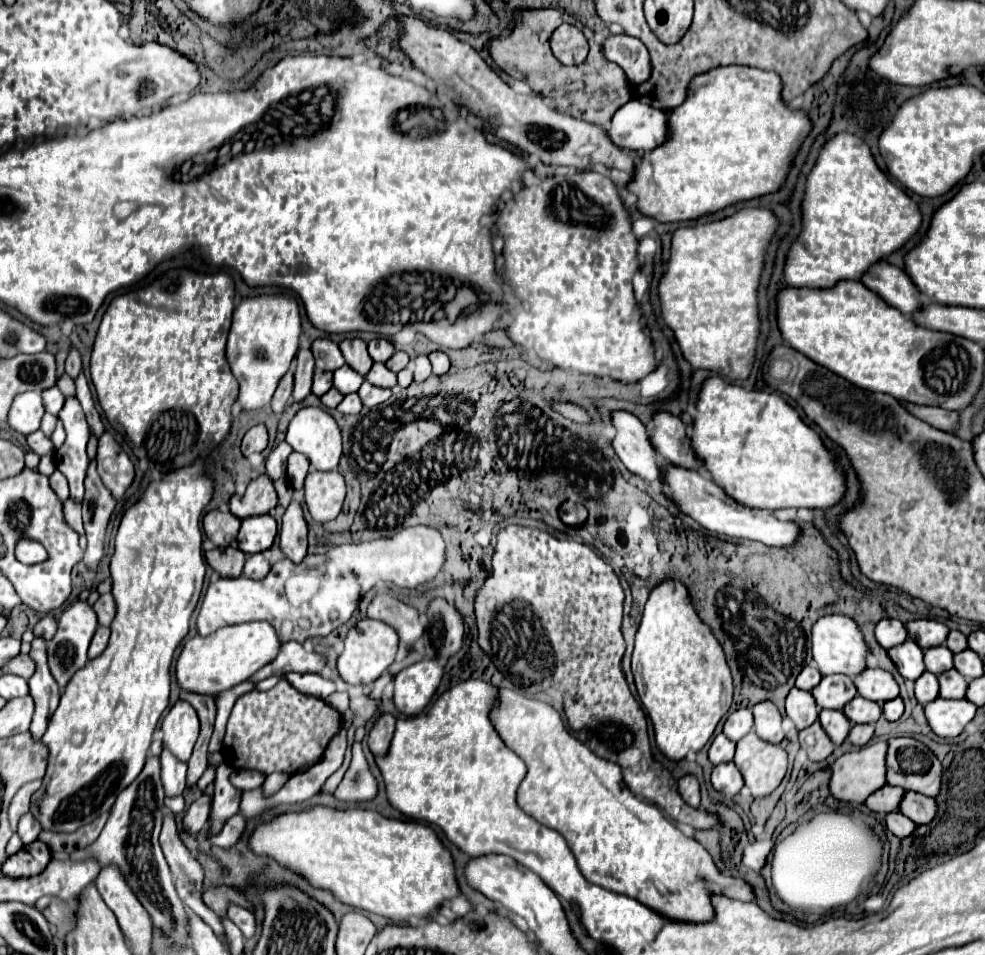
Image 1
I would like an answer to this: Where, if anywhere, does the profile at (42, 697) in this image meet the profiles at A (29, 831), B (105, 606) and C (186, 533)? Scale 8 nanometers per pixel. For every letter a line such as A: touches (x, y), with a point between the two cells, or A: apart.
A: apart
B: apart
C: touches (52, 714)

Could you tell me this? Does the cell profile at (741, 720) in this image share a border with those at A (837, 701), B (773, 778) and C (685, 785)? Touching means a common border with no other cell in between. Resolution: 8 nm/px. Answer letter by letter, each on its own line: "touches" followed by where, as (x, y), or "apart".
A: apart
B: touches (744, 736)
C: apart

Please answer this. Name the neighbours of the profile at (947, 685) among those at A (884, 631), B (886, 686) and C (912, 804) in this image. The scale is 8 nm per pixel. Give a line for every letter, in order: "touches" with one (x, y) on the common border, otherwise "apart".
A: apart
B: apart
C: apart

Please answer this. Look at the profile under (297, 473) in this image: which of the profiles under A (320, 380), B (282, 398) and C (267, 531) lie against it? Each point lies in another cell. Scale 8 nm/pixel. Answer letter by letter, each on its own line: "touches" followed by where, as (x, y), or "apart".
A: apart
B: apart
C: apart

